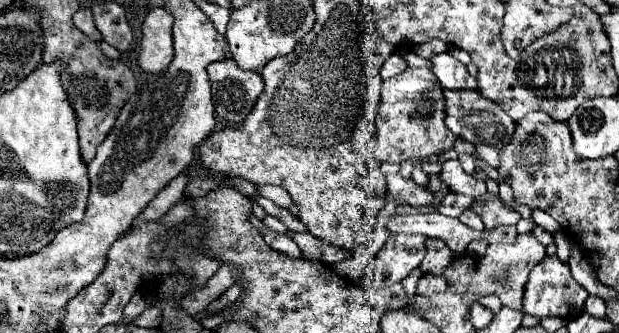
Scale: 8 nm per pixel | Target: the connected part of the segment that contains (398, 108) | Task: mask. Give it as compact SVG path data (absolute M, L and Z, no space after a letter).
M407 67L399 77L387 79L381 89L381 101L375 117L375 133L381 133L383 143L383 161L401 163L409 159L419 165L425 157L453 149L453 141L457 137L445 129L443 103L437 77L433 77L431 69Z

